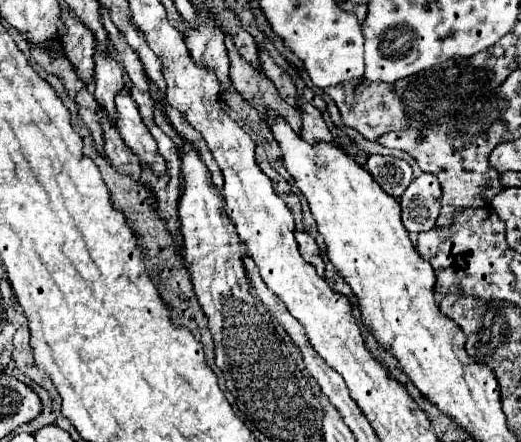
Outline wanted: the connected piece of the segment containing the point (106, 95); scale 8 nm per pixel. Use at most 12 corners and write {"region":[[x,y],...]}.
{"region":[[96,50],[94,100],[114,124],[114,96],[124,88],[114,56]]}

